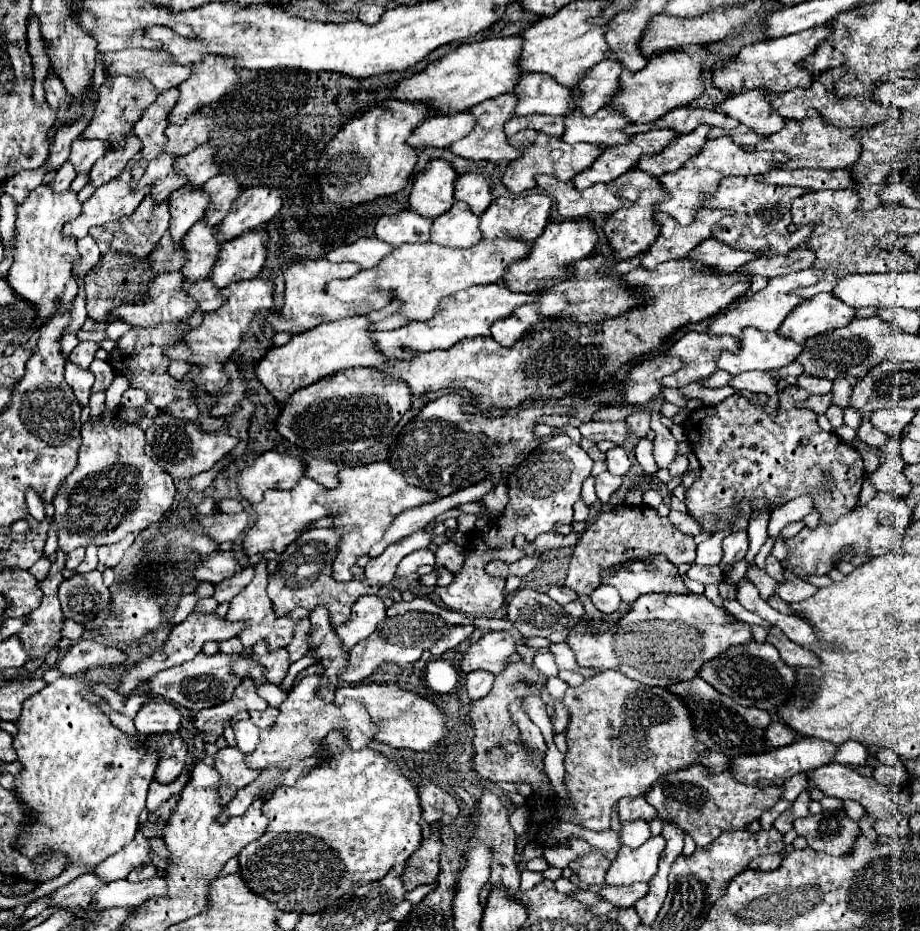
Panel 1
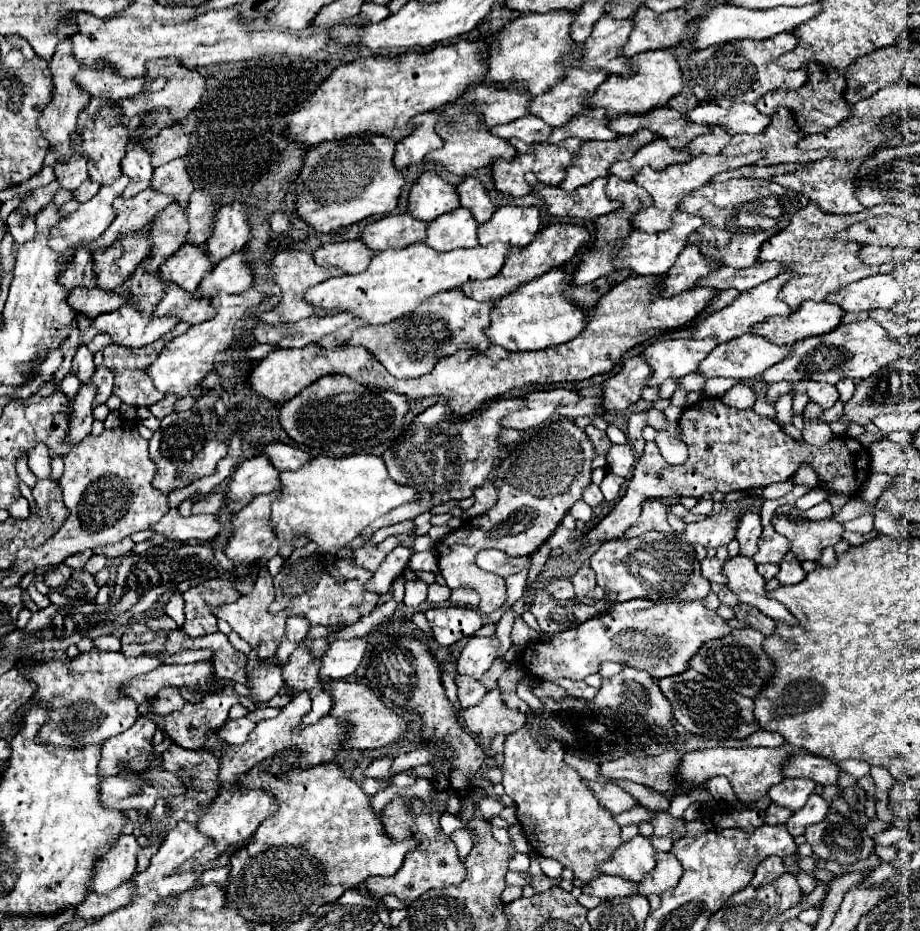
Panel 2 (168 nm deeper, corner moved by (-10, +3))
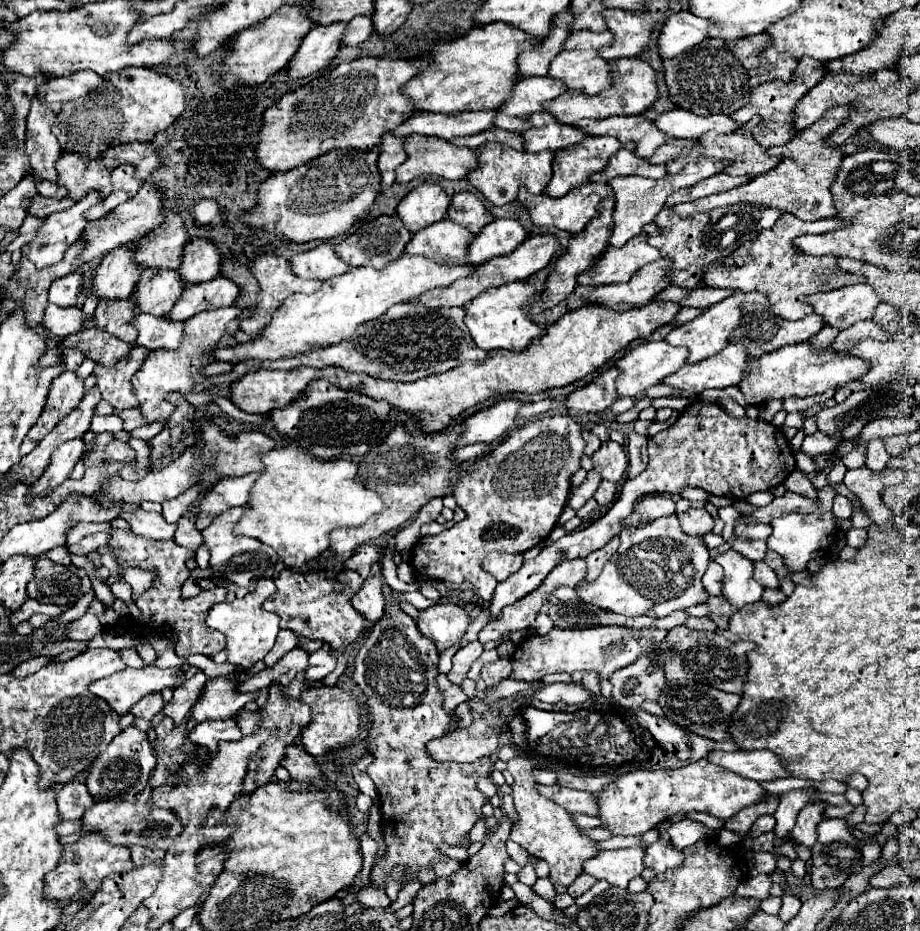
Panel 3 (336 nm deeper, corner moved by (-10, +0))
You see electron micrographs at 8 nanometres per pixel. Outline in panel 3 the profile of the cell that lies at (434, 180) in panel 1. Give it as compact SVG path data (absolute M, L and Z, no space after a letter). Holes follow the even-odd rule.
M423 183L411 193L407 193L397 205L397 217L411 231L417 233L435 221L445 219L449 207L449 197L437 183Z

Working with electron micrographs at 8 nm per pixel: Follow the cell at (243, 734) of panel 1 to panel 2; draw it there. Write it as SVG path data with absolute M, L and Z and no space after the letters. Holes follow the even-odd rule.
M247 716L237 720L227 720L227 724L219 730L219 736L223 736L223 740L229 744L245 744L253 728L255 728L255 722L251 722Z

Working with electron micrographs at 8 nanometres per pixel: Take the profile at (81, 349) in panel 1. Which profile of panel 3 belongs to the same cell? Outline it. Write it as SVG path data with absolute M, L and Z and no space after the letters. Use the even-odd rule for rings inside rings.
M65 371L49 387L49 397L47 397L47 407L43 415L37 419L35 427L27 433L21 455L31 453L39 441L57 425L65 415L69 415L79 401L83 399L83 379L79 379L73 371Z

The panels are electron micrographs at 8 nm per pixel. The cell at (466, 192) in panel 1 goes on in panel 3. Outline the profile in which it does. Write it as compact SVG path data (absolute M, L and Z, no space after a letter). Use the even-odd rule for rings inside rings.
M457 193L451 197L447 219L467 227L469 233L477 235L485 225L493 221L493 215L475 193Z

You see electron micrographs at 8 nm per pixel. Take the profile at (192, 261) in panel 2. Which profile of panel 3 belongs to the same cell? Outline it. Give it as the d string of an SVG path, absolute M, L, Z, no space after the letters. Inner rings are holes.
M143 269L139 283L135 291L129 295L129 299L133 301L137 315L149 313L149 315L165 317L167 311L171 311L171 307L179 299L183 287L185 285L179 279L177 271Z

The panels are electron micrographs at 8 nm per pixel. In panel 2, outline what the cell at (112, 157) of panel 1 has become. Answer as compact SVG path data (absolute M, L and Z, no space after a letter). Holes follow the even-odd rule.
M85 180L85 182L75 190L75 200L87 202L87 200L91 200L91 198L95 196L95 192L99 192L99 188L101 188L101 184L95 184L93 180Z

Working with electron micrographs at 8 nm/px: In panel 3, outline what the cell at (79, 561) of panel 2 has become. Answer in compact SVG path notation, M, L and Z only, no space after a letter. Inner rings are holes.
M55 547L55 549L49 549L45 553L45 557L49 557L51 561L59 563L59 565L69 565L71 563L71 553L65 549L65 547Z

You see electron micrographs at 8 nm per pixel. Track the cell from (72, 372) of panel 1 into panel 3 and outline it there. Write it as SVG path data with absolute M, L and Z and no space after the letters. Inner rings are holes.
M73 439L63 443L61 447L55 449L53 453L53 461L47 467L47 471L41 475L41 479L31 487L31 497L45 497L49 495L55 487L59 487L63 481L69 479L69 473L73 471L81 451L83 451L83 441L81 439Z

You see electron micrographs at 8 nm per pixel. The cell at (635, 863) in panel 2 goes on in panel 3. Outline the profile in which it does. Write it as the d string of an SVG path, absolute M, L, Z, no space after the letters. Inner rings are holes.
M625 847L613 851L599 851L595 857L583 863L583 871L595 879L605 879L607 883L627 889L629 881L645 869L643 865L645 851L641 847Z

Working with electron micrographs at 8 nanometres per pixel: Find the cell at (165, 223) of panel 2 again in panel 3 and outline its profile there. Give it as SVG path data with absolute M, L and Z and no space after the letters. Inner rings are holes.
M133 243L117 247L103 257L103 261L93 269L89 295L95 295L99 301L119 301L131 295L141 275L141 267L133 263L131 245Z

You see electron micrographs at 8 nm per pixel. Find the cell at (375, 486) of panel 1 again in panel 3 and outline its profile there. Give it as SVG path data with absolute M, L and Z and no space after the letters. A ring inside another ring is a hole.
M289 443L285 447L275 447L269 453L259 455L259 459L263 463L261 475L257 477L255 485L251 487L247 511L235 523L233 533L259 539L265 545L273 547L289 569L301 567L307 561L317 559L319 553L329 547L329 531L333 531L337 527L345 527L345 525L351 525L351 527L361 525L367 521L369 515L375 515L383 509L381 497L375 491L369 491L367 487L363 487L355 481L357 465L353 461L345 461L345 459L323 461L323 459L303 453L293 443Z

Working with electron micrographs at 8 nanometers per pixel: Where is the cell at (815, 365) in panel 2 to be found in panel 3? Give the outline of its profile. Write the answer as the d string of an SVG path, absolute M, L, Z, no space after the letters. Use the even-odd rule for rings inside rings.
M805 341L797 345L787 345L787 347L781 347L779 351L757 357L753 363L747 365L747 377L737 387L741 389L747 405L759 407L773 399L781 401L787 397L807 397L807 395L825 393L831 387L833 389L845 387L865 371L867 371L867 363L863 363L863 359L841 357L831 347L827 347L825 351L817 351Z

